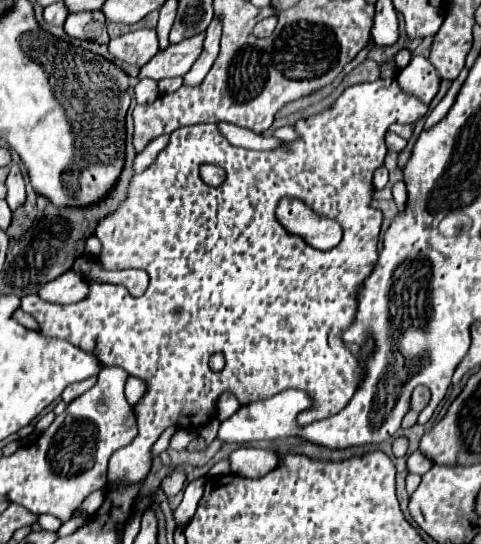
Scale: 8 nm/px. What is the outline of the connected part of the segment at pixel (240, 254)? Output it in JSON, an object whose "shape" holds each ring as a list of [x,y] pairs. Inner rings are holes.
{"shape":[[[387,78],[387,80],[375,80],[375,82],[365,82],[365,84],[355,84],[351,88],[347,88],[337,102],[323,114],[311,116],[309,120],[301,120],[295,124],[295,130],[301,134],[301,138],[297,142],[289,142],[285,148],[277,148],[277,150],[269,150],[269,152],[255,152],[255,150],[245,150],[245,148],[237,148],[233,144],[229,144],[229,140],[219,132],[219,128],[215,124],[197,124],[197,126],[185,126],[181,130],[175,130],[171,134],[169,146],[157,156],[157,162],[153,162],[153,166],[149,166],[149,170],[135,174],[129,186],[129,198],[121,204],[121,208],[111,214],[109,218],[101,220],[97,226],[95,236],[101,240],[103,244],[103,252],[97,258],[97,262],[105,268],[105,270],[127,270],[127,268],[139,268],[145,270],[149,274],[149,286],[145,290],[145,294],[141,298],[133,298],[129,296],[129,292],[123,286],[115,286],[115,284],[99,284],[99,282],[89,282],[89,298],[81,300],[81,304],[71,304],[71,306],[61,306],[61,304],[51,304],[41,300],[39,296],[25,296],[21,302],[21,310],[29,312],[39,324],[41,324],[41,334],[49,336],[49,338],[61,338],[67,340],[71,344],[75,344],[77,348],[97,356],[97,360],[103,366],[121,366],[123,370],[127,370],[131,376],[137,376],[141,380],[147,382],[147,394],[141,398],[141,402],[133,408],[137,414],[137,424],[139,424],[139,434],[137,438],[117,450],[117,454],[111,456],[109,460],[109,474],[107,480],[111,484],[135,484],[141,482],[151,468],[151,446],[157,442],[157,438],[161,436],[161,432],[169,426],[181,426],[181,430],[193,430],[199,432],[205,424],[209,424],[211,418],[215,418],[217,412],[217,398],[221,392],[233,392],[239,402],[251,404],[257,400],[267,400],[271,396],[275,396],[277,392],[283,392],[287,388],[301,388],[307,390],[309,396],[315,400],[315,406],[311,410],[305,410],[297,416],[299,424],[309,424],[321,418],[329,418],[335,416],[337,412],[341,412],[349,400],[353,398],[355,390],[357,390],[357,382],[359,382],[359,362],[357,358],[345,348],[345,344],[341,342],[341,330],[345,330],[345,326],[349,326],[349,322],[353,322],[353,314],[357,312],[357,302],[353,302],[353,290],[357,290],[357,286],[369,276],[369,270],[373,270],[373,262],[377,260],[377,240],[379,240],[379,230],[381,230],[381,212],[373,210],[369,206],[371,196],[373,196],[373,170],[383,166],[385,154],[387,154],[387,146],[385,146],[385,134],[387,128],[393,122],[417,122],[427,114],[427,106],[413,98],[411,94],[405,94],[395,78]],[[201,164],[217,164],[221,168],[227,170],[227,178],[221,186],[213,188],[207,186],[201,176],[199,176],[199,166]],[[283,196],[295,196],[301,198],[303,202],[307,202],[307,206],[328,218],[333,218],[341,224],[343,228],[343,240],[337,244],[337,248],[321,252],[311,248],[309,244],[305,244],[301,238],[291,236],[289,232],[285,232],[285,228],[277,222],[275,218],[275,208],[277,202]],[[221,352],[227,360],[225,368],[221,372],[211,372],[209,370],[209,356]]]}

